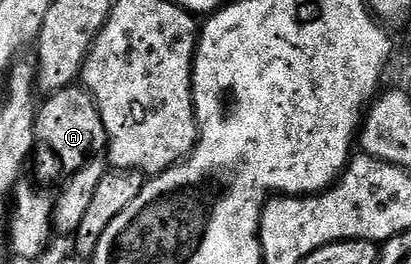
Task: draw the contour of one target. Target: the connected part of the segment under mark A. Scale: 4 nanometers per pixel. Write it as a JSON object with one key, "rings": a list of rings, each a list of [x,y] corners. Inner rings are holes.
{"rings":[[[73,85],[58,93],[47,96],[39,104],[36,112],[36,146],[30,156],[30,171],[36,174],[35,182],[63,184],[68,176],[73,175],[86,161],[97,158],[107,148],[108,138],[102,125],[102,117],[96,108],[96,99],[83,86]]]}

